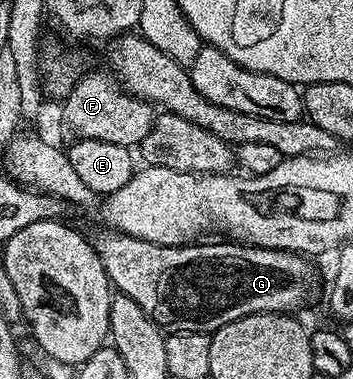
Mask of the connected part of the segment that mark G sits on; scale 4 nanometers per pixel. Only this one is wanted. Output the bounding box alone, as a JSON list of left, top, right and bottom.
[90,231,316,333]

